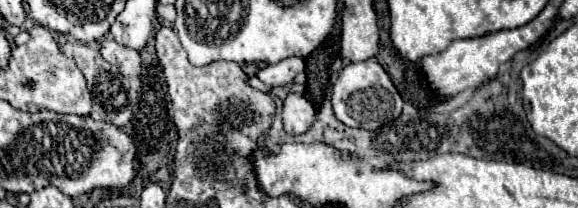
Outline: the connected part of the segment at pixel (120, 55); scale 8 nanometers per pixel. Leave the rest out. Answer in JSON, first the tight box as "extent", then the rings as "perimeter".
{"extent":[100,39,142,77],"perimeter":[[[104,39],[100,41],[100,55],[116,65],[120,69],[122,75],[130,77],[130,75],[140,75],[142,71],[142,61],[140,61],[140,55],[132,49],[132,47],[124,47],[124,45],[118,45],[114,39]]]}

